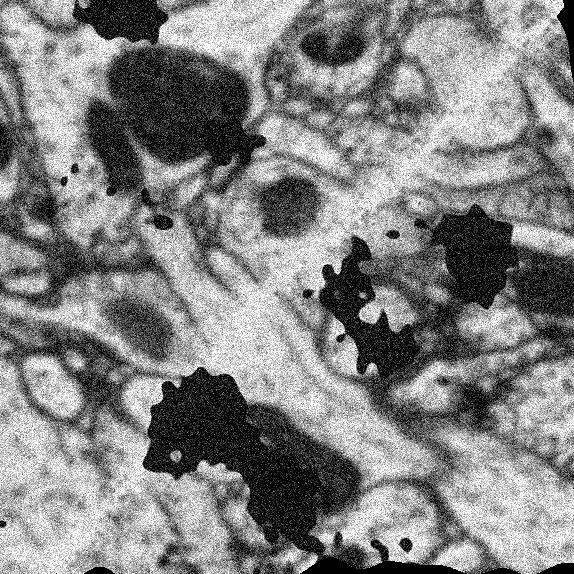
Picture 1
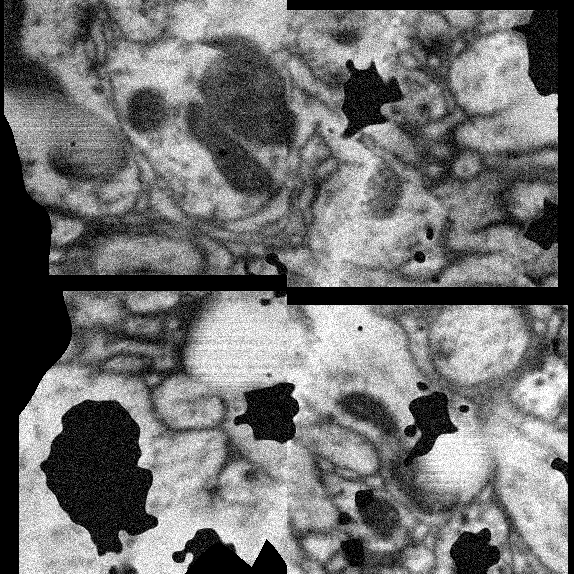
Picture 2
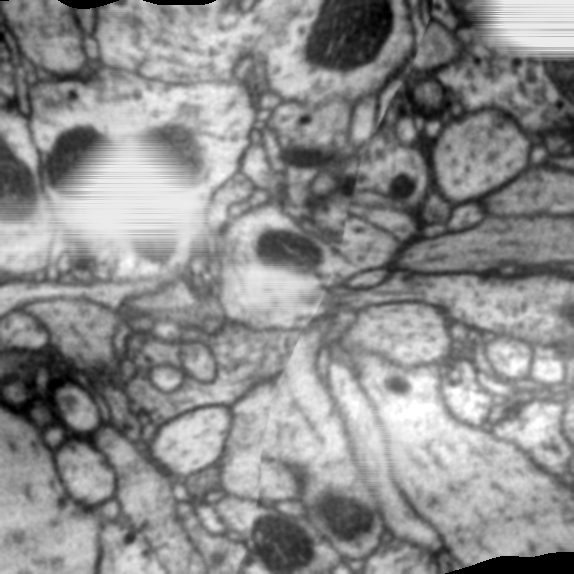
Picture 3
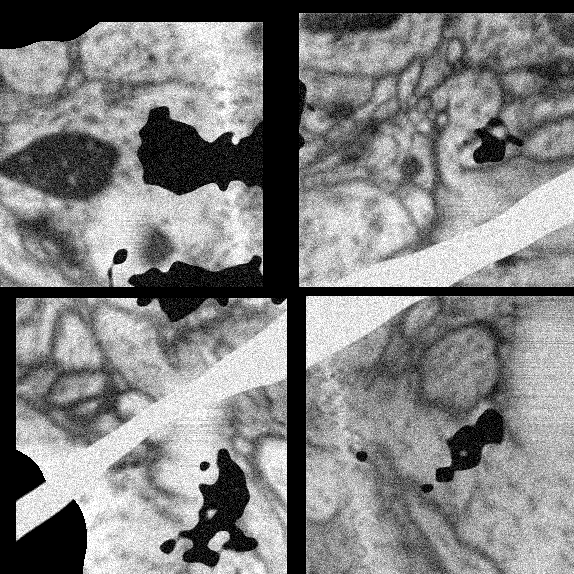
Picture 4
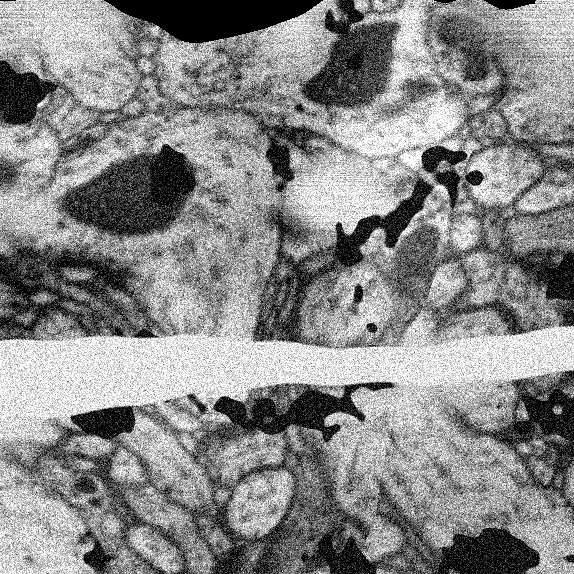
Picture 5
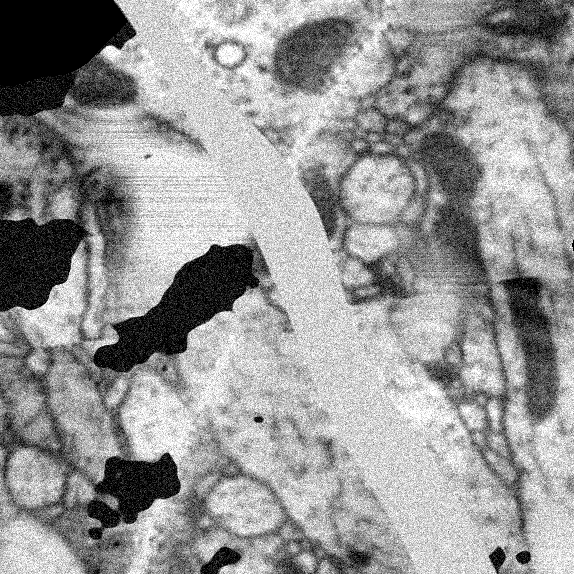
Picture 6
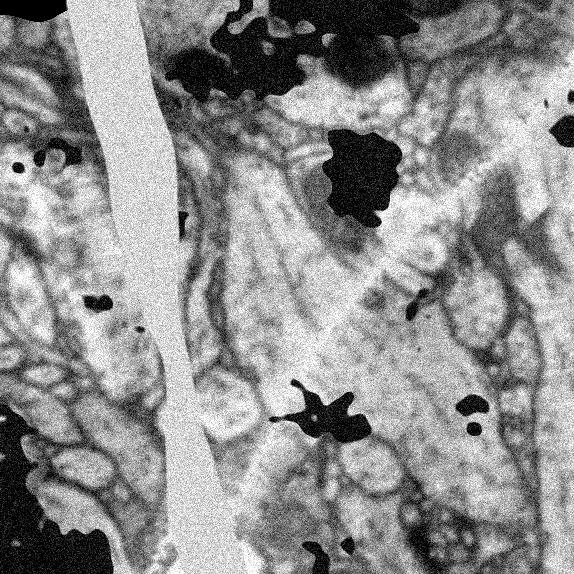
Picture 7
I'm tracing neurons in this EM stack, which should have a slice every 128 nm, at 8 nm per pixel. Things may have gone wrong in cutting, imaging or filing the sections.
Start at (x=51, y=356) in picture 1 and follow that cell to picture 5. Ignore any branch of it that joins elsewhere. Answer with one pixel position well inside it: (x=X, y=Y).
(x=150, y=543)

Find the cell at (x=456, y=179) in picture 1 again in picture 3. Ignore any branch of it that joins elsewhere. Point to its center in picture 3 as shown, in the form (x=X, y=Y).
(x=542, y=191)

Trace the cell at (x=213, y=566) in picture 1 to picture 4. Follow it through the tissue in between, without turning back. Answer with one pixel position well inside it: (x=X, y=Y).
(x=263, y=525)

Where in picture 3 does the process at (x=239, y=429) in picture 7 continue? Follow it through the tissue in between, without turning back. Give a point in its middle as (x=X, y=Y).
(x=192, y=443)

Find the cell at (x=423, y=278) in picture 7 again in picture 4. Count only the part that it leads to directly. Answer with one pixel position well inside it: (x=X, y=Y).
(x=426, y=309)

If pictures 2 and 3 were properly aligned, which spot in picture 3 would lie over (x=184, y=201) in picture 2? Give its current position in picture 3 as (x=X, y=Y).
(x=86, y=263)

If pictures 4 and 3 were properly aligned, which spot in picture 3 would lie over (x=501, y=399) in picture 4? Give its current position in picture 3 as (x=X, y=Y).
(x=453, y=373)

